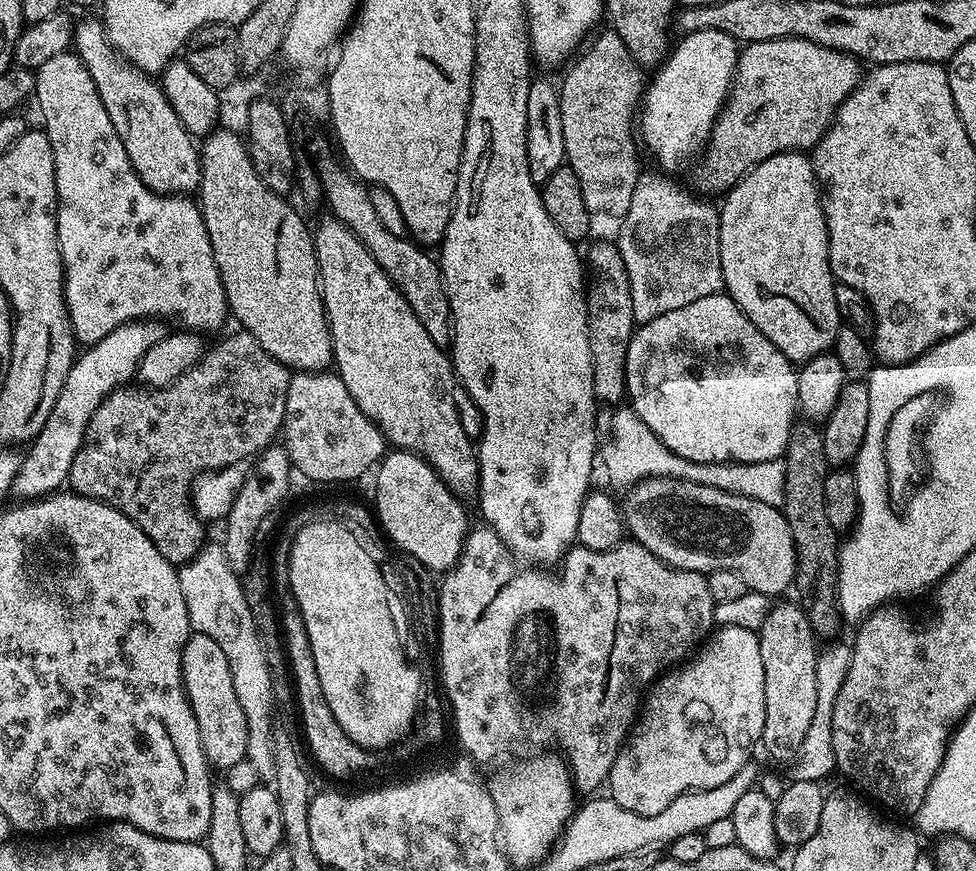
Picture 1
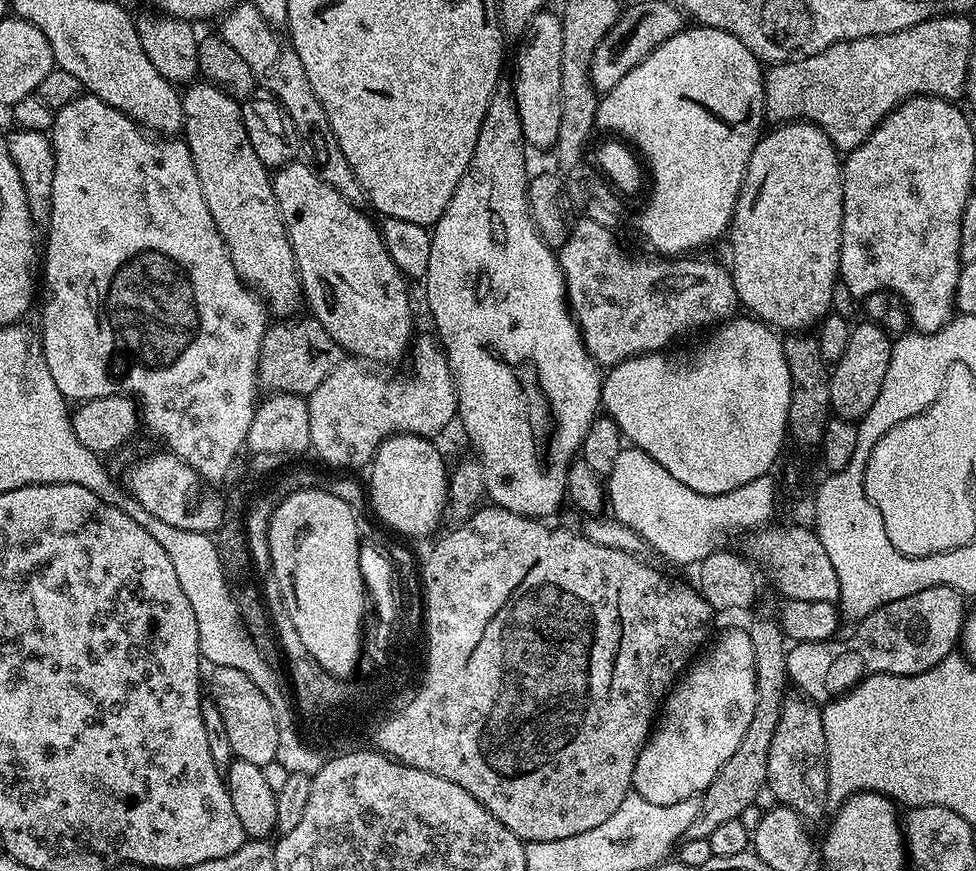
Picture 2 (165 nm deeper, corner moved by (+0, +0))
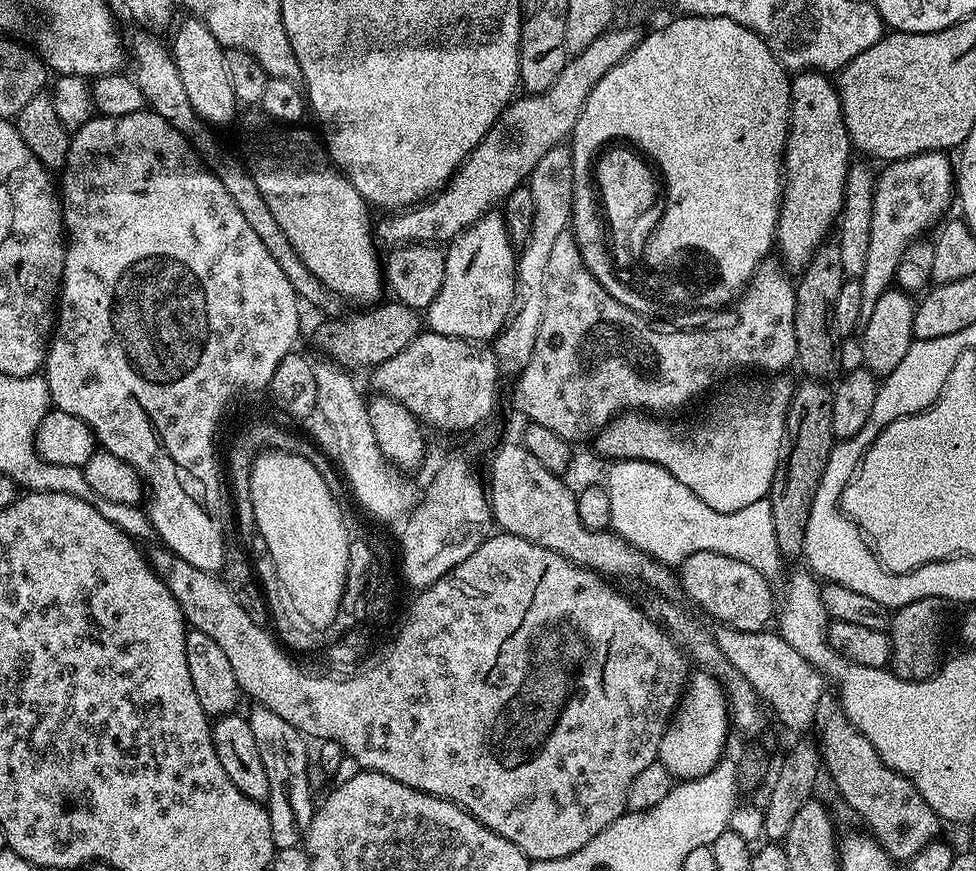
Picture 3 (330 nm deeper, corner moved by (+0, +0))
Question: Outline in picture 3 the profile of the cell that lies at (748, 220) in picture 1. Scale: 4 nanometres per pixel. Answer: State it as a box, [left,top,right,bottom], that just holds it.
[775,70,853,269]

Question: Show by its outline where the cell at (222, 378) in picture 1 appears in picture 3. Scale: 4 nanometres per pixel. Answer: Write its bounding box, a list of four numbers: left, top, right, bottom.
[316,302,422,370]

